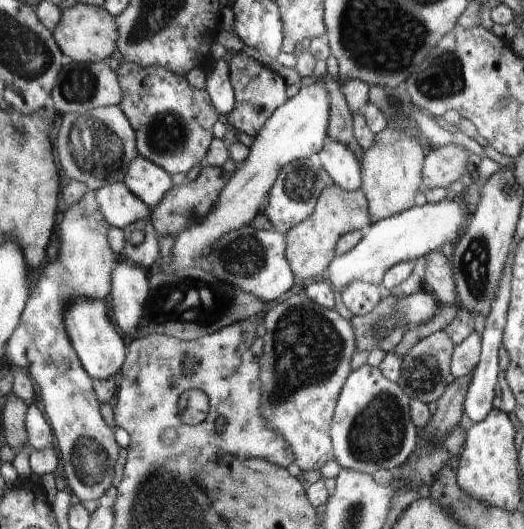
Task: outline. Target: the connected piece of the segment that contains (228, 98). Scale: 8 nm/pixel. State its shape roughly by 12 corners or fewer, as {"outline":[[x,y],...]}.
{"outline":[[220,58],[206,92],[226,117],[236,106],[229,63]]}

